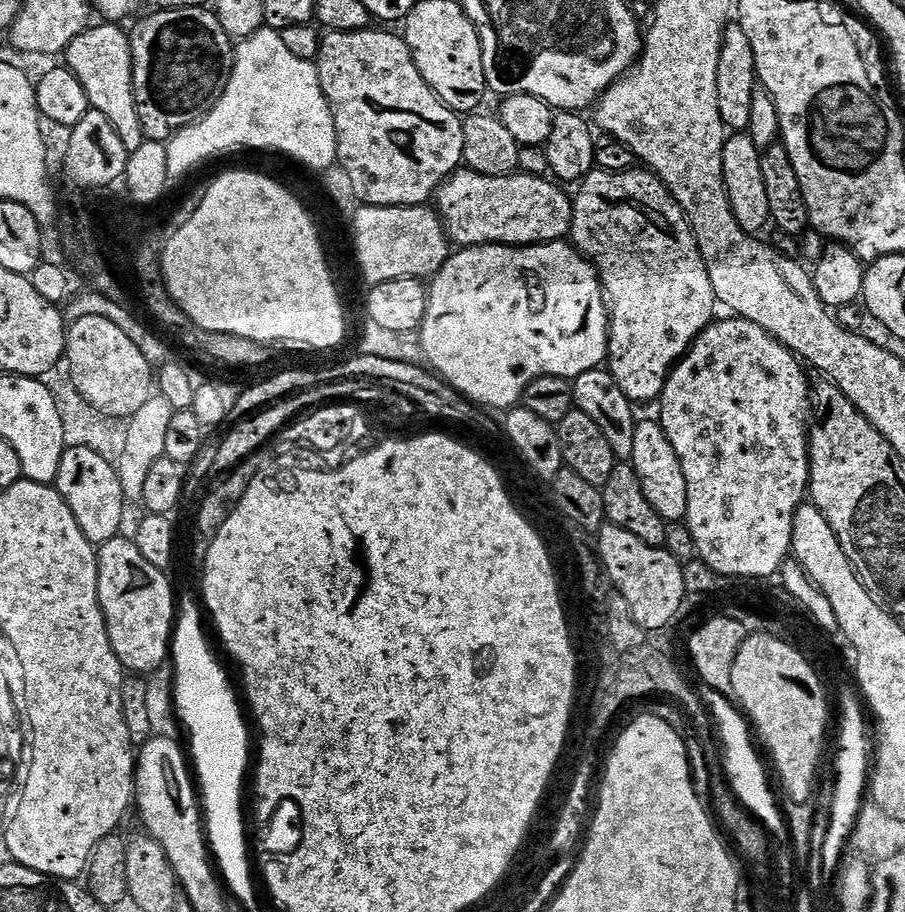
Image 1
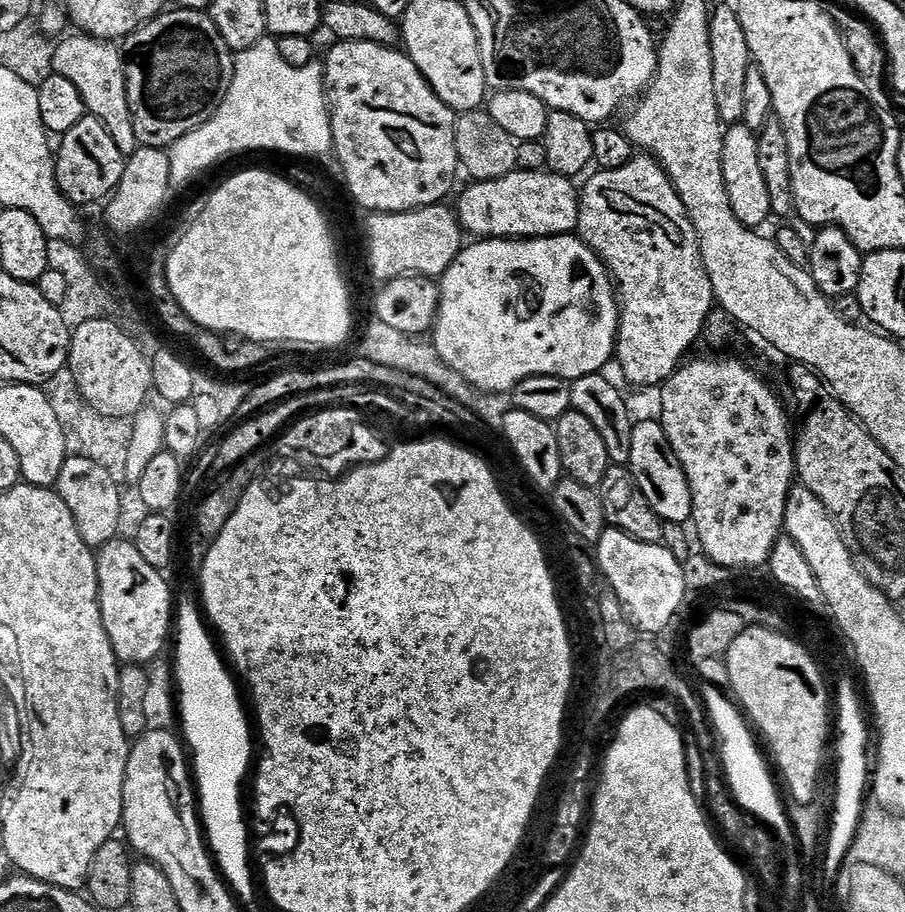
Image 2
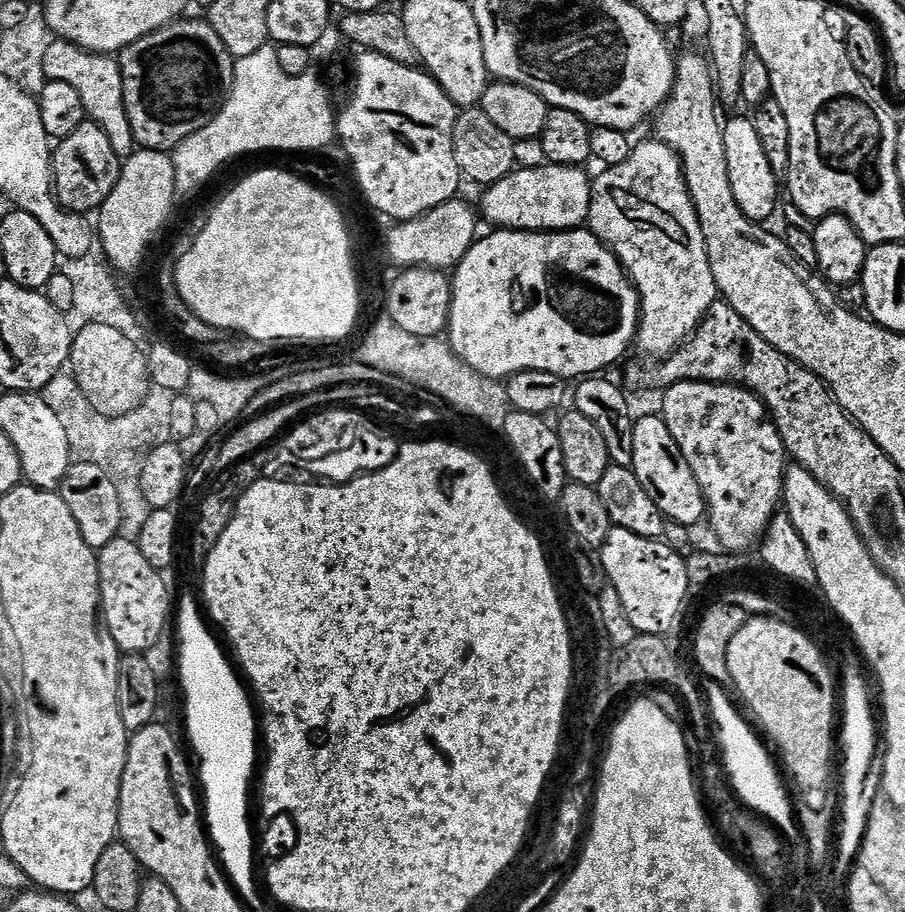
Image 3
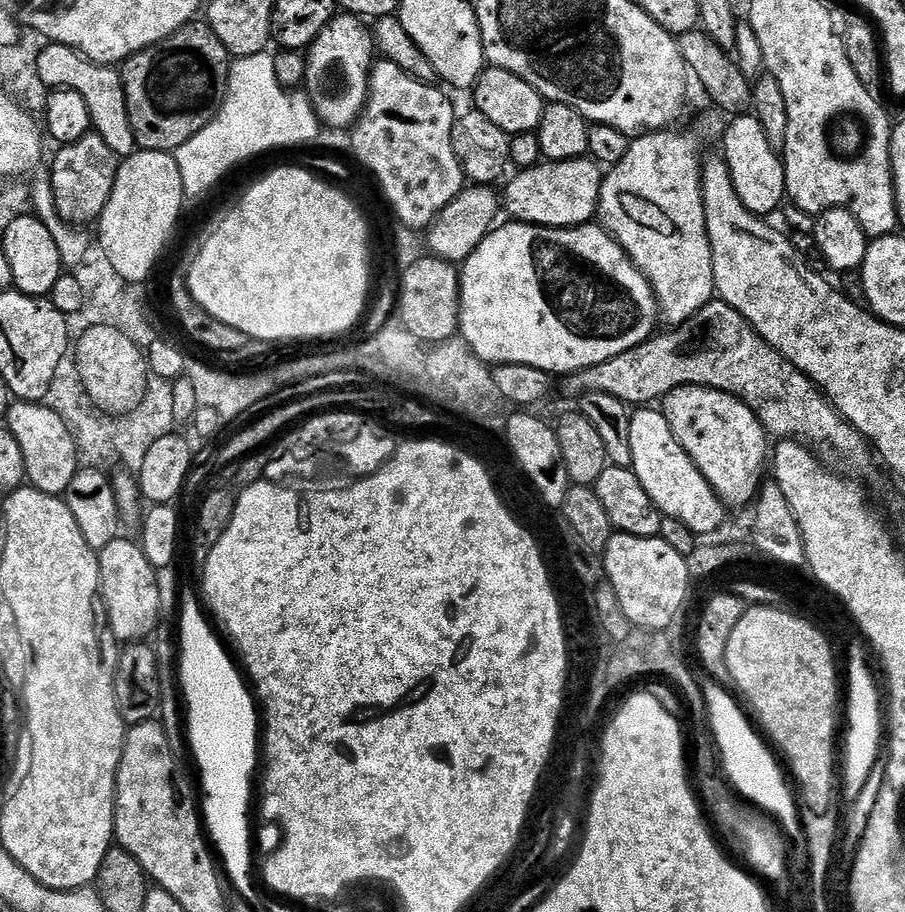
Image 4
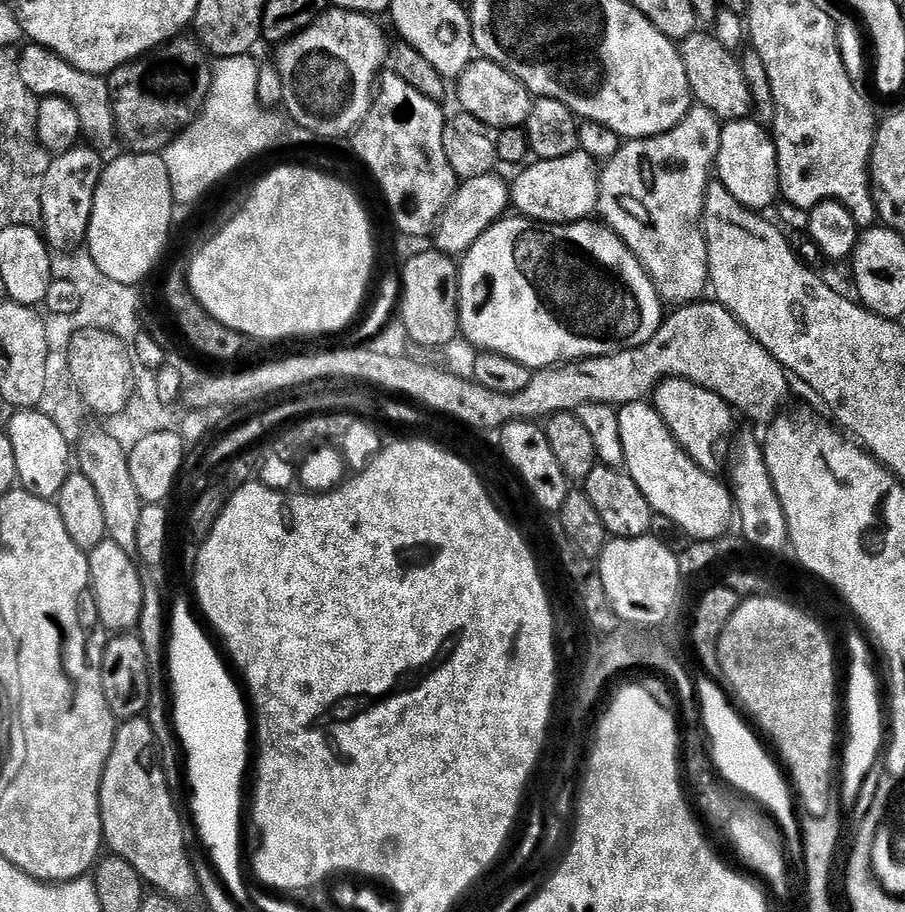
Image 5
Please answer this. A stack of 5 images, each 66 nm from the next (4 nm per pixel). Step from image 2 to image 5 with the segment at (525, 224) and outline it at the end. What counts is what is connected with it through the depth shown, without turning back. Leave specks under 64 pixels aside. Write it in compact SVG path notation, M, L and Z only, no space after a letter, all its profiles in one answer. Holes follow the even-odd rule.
M577 150L562 158L537 159L535 163L529 163L510 188L510 200L519 215L542 224L574 224L589 219L591 212L601 207L602 175L596 169L596 158Z

